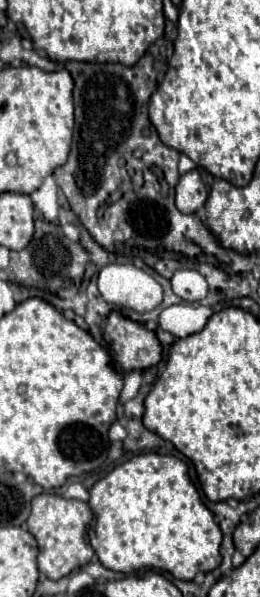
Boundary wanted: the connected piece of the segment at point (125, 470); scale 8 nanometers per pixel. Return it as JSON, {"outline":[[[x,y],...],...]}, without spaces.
{"outline":[[[160,454],[134,456],[90,488],[88,504],[96,514],[94,530],[100,540],[96,556],[108,570],[130,574],[140,568],[158,568],[170,572],[178,580],[192,580],[198,572],[210,572],[222,562],[222,532],[214,522],[212,512],[200,500],[200,494],[188,476],[188,466],[180,458]]]}

